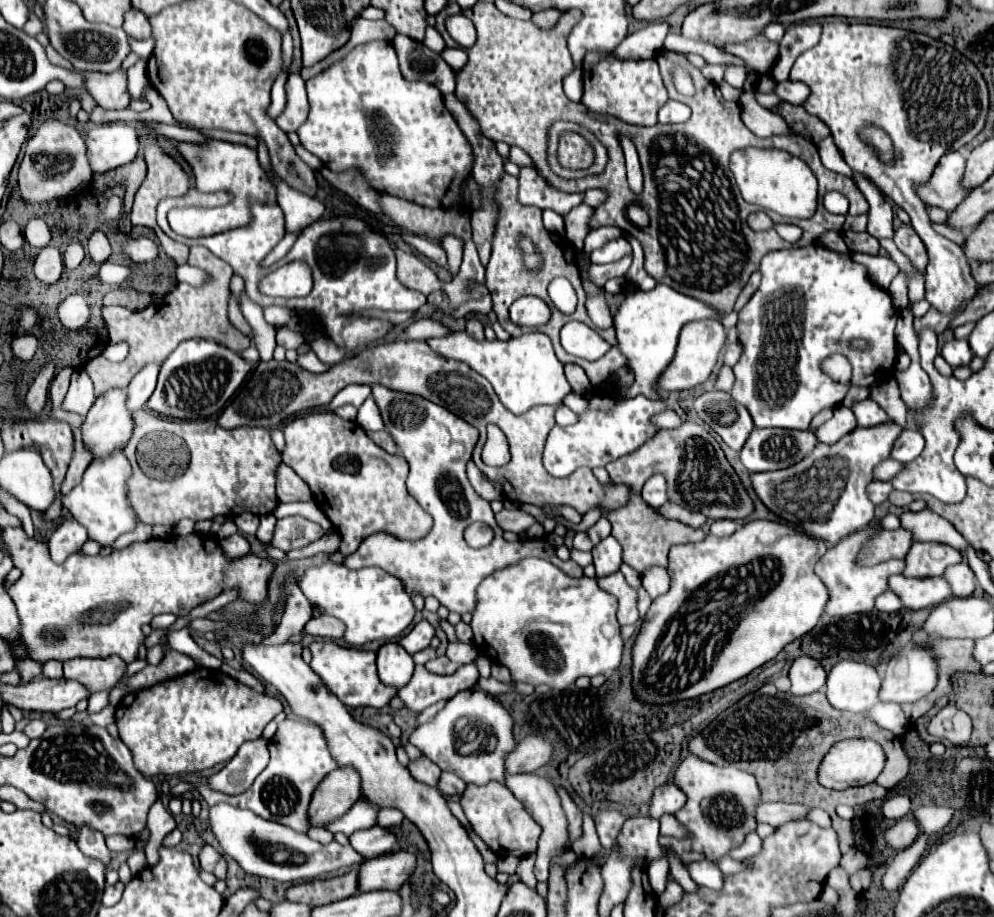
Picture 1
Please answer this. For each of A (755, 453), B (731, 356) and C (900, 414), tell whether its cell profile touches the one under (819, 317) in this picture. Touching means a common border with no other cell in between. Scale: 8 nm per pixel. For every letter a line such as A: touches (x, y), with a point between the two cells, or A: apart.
A: touches (781, 428)
B: touches (741, 350)
C: touches (877, 382)

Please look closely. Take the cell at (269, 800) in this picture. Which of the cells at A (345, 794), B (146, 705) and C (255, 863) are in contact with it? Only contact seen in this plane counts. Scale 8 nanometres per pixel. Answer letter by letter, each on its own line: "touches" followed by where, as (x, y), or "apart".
A: touches (313, 794)
B: touches (186, 772)
C: touches (260, 816)

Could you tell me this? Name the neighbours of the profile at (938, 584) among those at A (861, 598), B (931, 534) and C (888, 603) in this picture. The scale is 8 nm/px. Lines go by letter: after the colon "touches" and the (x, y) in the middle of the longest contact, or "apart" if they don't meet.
A: touches (890, 576)
B: apart
C: touches (897, 595)

